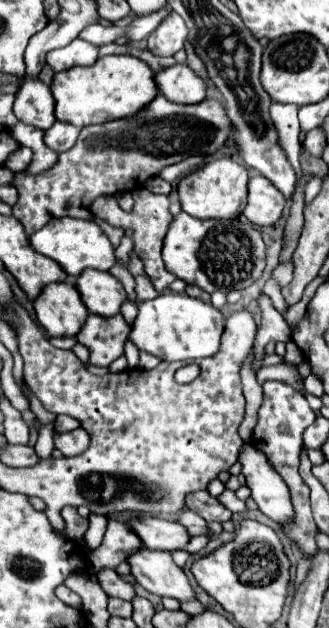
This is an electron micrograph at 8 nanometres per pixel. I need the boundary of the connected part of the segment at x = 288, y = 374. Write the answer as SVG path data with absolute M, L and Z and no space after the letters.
M286 364L264 366L264 368L260 368L260 372L256 372L256 376L258 376L258 384L260 384L260 386L262 386L264 382L268 382L268 380L284 380L284 382L288 382L290 386L294 386L296 390L304 392L304 390L302 390L302 382L300 382L300 374L298 374L298 370L292 368L292 366L286 366Z

